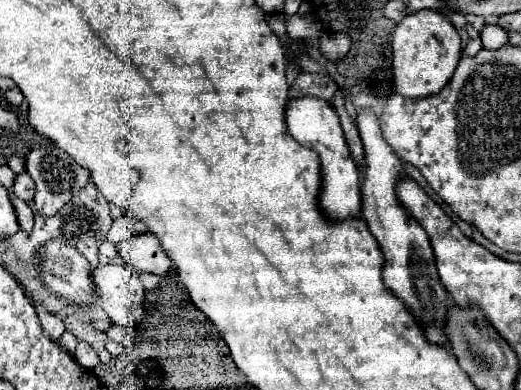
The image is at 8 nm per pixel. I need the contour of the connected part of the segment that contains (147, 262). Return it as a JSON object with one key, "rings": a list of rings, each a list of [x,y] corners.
{"rings":[[[149,232],[127,238],[119,244],[119,252],[125,264],[137,272],[151,272],[163,276],[171,270],[171,260],[161,250],[157,238]]]}

